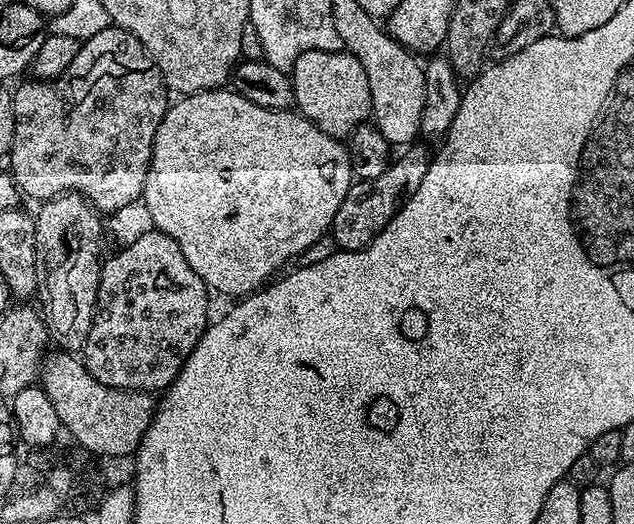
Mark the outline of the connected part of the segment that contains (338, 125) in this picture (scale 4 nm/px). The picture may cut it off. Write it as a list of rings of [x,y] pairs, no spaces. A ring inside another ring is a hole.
[[[303,51],[303,55],[295,59],[291,76],[296,108],[301,116],[315,123],[319,131],[345,139],[370,120],[372,103],[367,74],[360,66],[359,59],[348,51]]]

